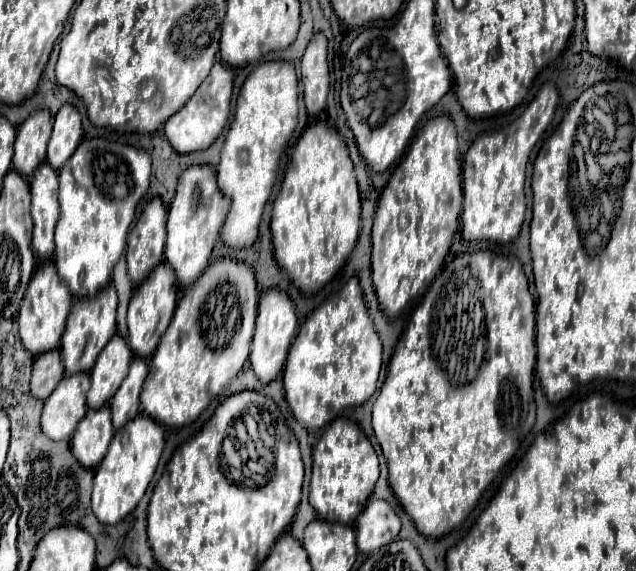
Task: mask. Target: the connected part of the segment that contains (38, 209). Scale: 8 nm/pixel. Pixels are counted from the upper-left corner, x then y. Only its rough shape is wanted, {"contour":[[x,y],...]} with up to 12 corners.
{"contour":[[46,162],[30,178],[32,246],[52,258],[60,218],[58,172]]}

